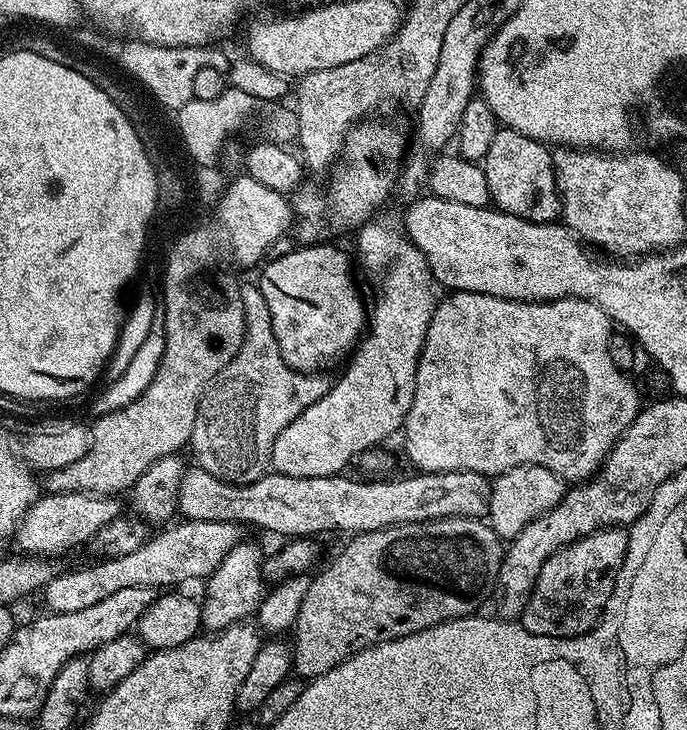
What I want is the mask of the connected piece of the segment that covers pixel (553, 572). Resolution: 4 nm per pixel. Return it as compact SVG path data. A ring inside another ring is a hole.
M617 526L614 528L600 528L588 536L573 539L558 551L548 557L548 561L542 566L533 584L533 590L529 594L528 604L519 617L519 623L530 634L539 636L553 636L554 638L570 638L586 634L600 620L604 613L606 602L614 590L614 582L622 570L622 562L626 558L628 549L628 528Z

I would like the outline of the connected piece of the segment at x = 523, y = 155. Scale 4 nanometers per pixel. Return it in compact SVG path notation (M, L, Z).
M501 127L488 146L482 167L491 196L500 196L499 200L504 200L504 196L512 192L512 204L524 204L524 208L530 211L529 219L540 223L549 223L555 217L552 215L557 215L559 191L556 171L552 169L552 152L539 140L524 136L512 128Z

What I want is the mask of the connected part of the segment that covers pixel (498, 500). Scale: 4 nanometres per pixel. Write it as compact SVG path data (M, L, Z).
M523 464L500 473L492 480L490 510L486 520L497 532L501 541L511 542L530 522L537 520L543 512L549 512L558 502L562 502L566 491L566 481L554 470L546 470L541 464Z

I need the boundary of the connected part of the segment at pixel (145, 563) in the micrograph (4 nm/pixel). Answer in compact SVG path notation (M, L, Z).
M184 520L179 523L157 535L151 535L147 542L131 554L107 557L92 566L57 573L42 589L45 609L48 612L73 613L86 610L115 591L126 590L129 586L160 590L171 587L171 582L207 579L221 559L242 538L241 527L232 521Z

